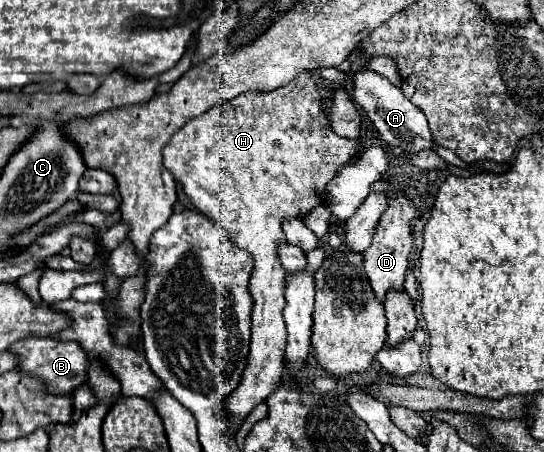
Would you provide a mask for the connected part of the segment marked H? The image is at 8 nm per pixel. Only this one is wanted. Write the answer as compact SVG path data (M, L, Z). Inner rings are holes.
M307 70L305 74L297 76L289 86L281 86L273 92L267 92L267 94L241 94L229 102L223 102L221 106L217 108L211 108L209 112L189 120L173 138L171 142L165 146L165 152L163 152L163 158L165 158L165 168L169 168L175 176L175 180L183 186L183 192L187 194L189 202L201 212L201 214L207 214L211 220L215 220L229 236L229 240L251 254L253 258L253 272L251 272L251 294L255 298L255 306L253 306L253 328L251 328L251 350L249 350L249 356L247 356L247 368L243 372L243 378L241 378L241 384L231 392L229 400L227 400L227 412L229 412L229 418L233 420L233 426L239 426L243 422L243 418L259 404L259 402L265 402L265 398L273 392L273 388L279 384L281 380L281 374L283 374L283 356L285 356L285 344L287 344L287 330L285 330L285 320L283 320L283 308L285 308L285 276L287 272L283 270L281 266L281 260L279 260L279 246L285 244L285 236L283 236L283 230L281 230L281 222L285 218L305 218L313 208L321 206L325 202L325 186L329 184L329 180L337 174L337 170L341 166L345 166L357 152L359 152L359 138L343 138L339 134L333 132L331 128L331 120L323 108L323 100L331 100L333 96L333 88L325 88L321 86L321 76L319 74L313 74L313 70Z

